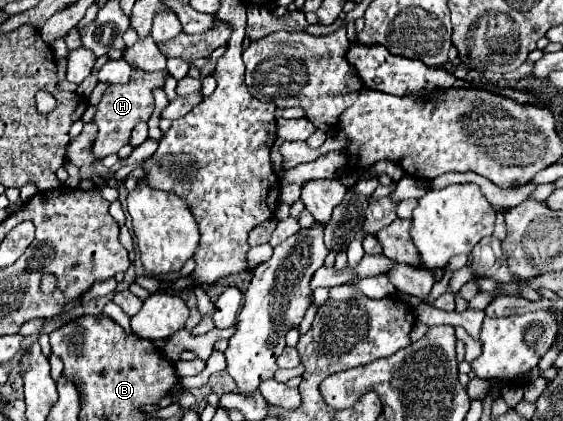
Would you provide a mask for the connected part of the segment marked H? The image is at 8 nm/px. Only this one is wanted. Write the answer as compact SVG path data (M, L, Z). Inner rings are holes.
M133 68L131 80L127 84L109 86L105 90L99 104L95 106L97 112L95 112L95 118L93 118L93 124L97 124L97 128L99 128L97 138L95 138L93 146L91 146L91 152L95 156L95 164L99 164L109 154L117 154L121 146L129 144L129 136L131 136L131 130L135 128L135 124L137 122L147 122L151 112L153 112L153 90L163 88L163 84L165 84L165 80L169 76L171 74L167 70L145 72L141 68Z

